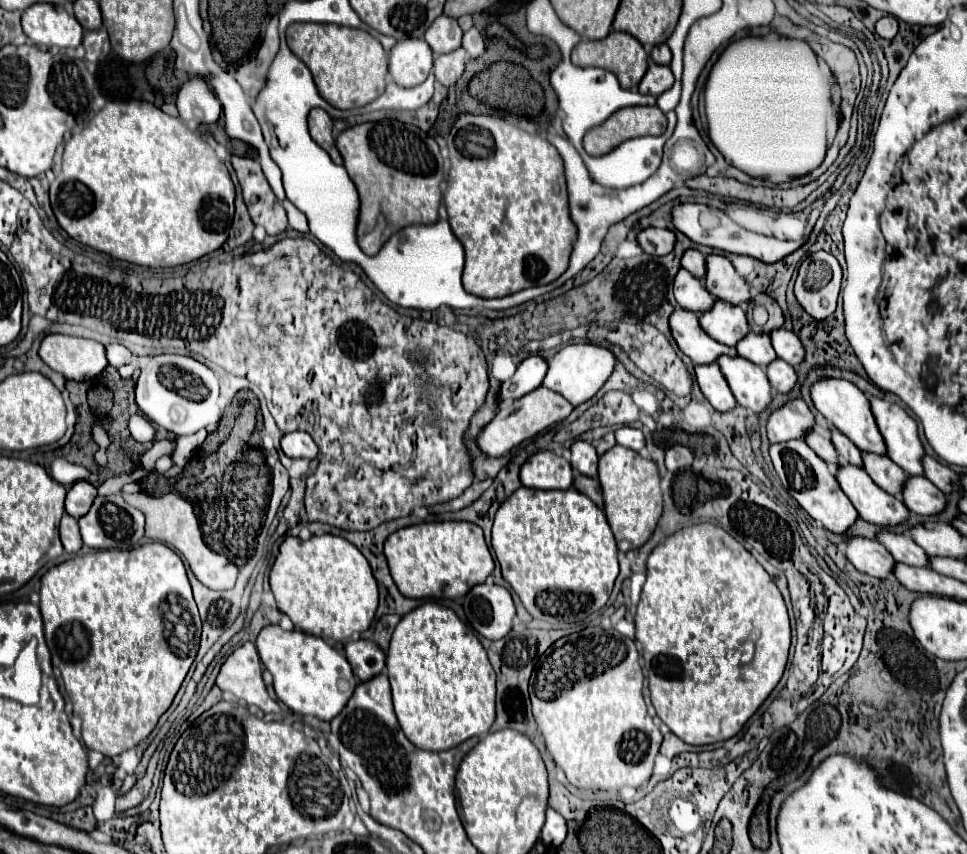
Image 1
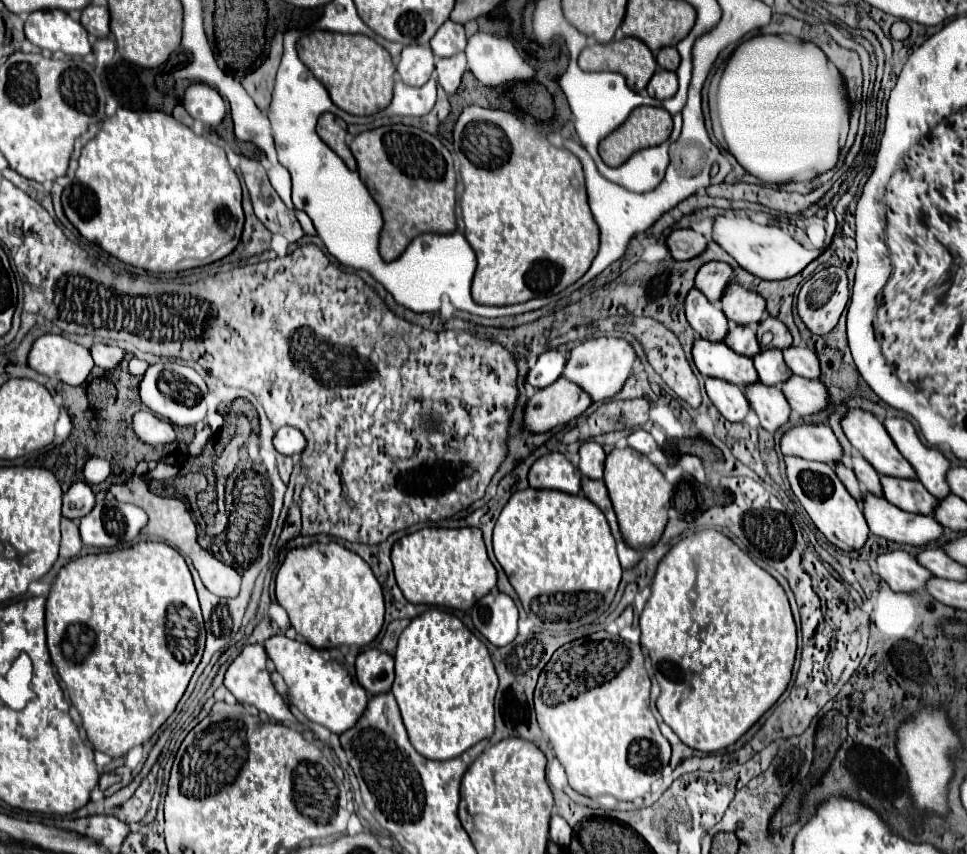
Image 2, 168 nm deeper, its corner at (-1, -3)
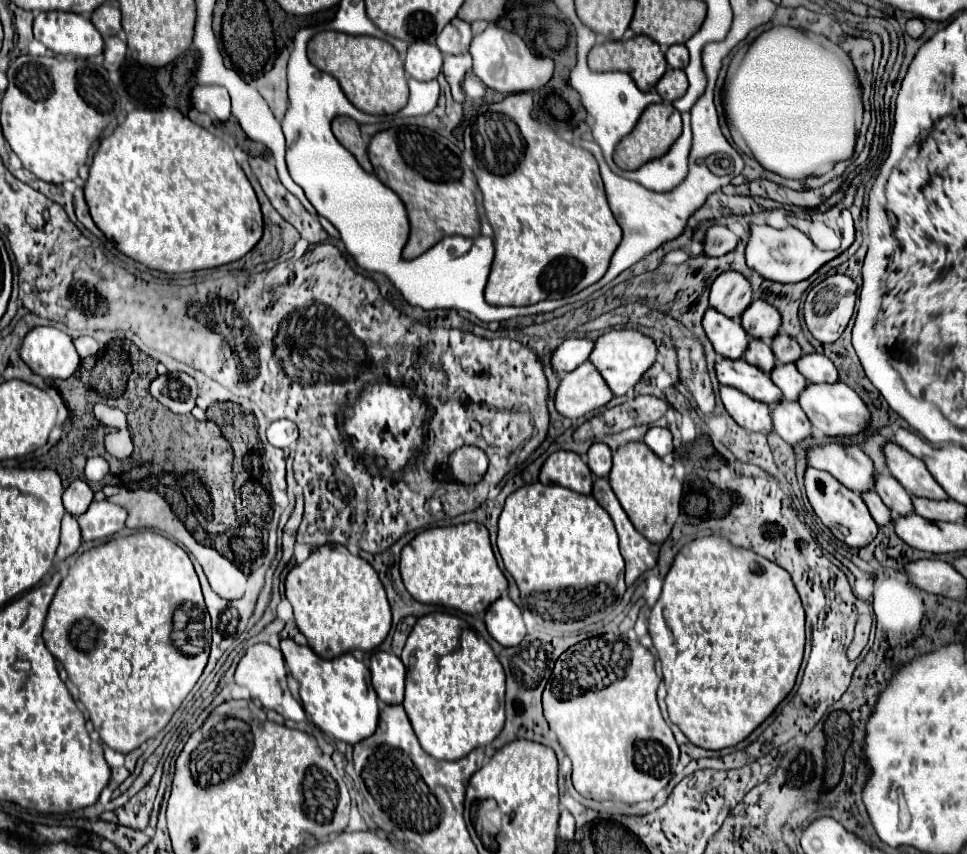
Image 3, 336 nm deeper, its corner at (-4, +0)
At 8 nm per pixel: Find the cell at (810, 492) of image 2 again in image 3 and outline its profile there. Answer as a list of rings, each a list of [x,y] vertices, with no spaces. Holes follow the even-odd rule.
[[[806,467],[804,487],[806,487],[806,497],[808,497],[814,513],[836,535],[836,539],[840,539],[848,547],[864,547],[864,545],[868,545],[876,537],[878,525],[876,525],[876,521],[872,521],[872,515],[870,515],[868,507],[864,505],[862,497],[858,497],[858,493],[850,491],[848,487],[840,485],[840,481],[836,481],[836,477],[832,477],[828,471],[820,471],[820,469],[814,469],[814,467]],[[834,523],[846,527],[848,533],[842,535],[834,527]]]

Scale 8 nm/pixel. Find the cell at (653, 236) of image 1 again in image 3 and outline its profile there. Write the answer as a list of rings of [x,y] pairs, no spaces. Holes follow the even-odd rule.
[[[712,225],[704,235],[702,247],[704,247],[704,255],[724,255],[730,249],[734,249],[736,243],[738,237],[732,231],[728,231],[722,225]]]

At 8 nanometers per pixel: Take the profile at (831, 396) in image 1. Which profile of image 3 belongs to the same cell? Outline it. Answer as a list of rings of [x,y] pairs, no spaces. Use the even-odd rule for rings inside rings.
[[[888,441],[882,451],[886,457],[888,471],[908,493],[928,499],[948,499],[944,489],[932,479],[930,471],[920,459],[900,449],[900,445],[896,445],[894,441]]]

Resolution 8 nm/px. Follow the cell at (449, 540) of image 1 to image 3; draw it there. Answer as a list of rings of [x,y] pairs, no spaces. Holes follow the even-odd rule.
[[[474,521],[454,527],[432,527],[418,533],[402,549],[400,573],[408,593],[416,601],[452,607],[470,615],[486,611],[508,589],[508,581],[492,553],[488,529]]]

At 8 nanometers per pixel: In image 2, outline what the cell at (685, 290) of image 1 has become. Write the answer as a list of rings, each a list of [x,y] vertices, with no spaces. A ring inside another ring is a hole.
[[[691,290],[685,302],[687,322],[691,328],[709,342],[723,342],[729,334],[729,322],[719,304],[709,302],[699,290]]]

